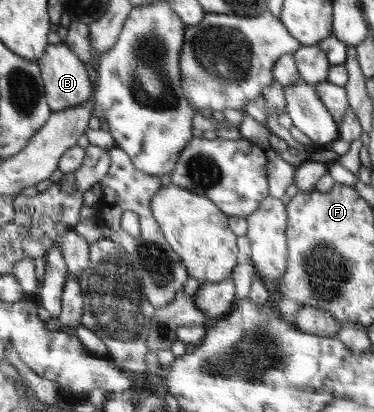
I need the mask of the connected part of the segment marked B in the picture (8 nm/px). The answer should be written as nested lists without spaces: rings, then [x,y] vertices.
[[[56,41],[37,62],[45,80],[50,109],[61,111],[85,104],[92,93],[92,81],[87,67],[69,46]]]

